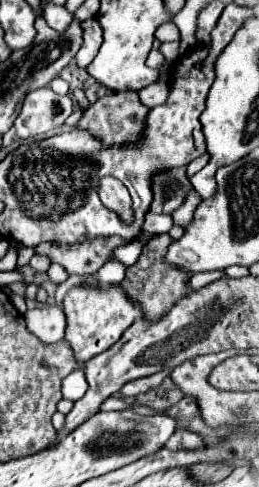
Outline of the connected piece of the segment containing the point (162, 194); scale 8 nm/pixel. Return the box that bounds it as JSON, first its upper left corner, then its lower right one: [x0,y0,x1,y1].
[149,166,193,214]

